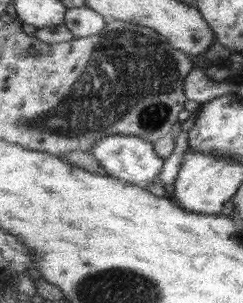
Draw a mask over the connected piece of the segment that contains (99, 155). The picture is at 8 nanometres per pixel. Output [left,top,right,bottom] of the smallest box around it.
[91,134,164,188]

